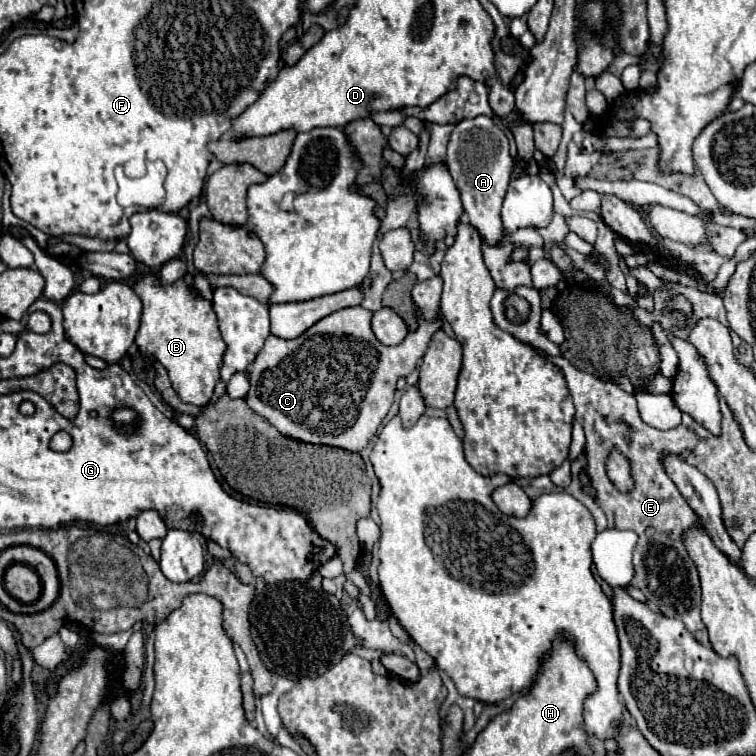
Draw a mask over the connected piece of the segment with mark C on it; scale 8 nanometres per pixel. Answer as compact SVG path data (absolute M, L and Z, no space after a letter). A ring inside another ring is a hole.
M351 306L325 316L295 340L269 336L257 358L249 366L251 390L245 398L247 404L257 414L267 418L285 436L311 444L327 444L349 452L361 452L375 436L377 428L389 412L389 406L393 404L397 378L409 376L415 370L417 360L425 354L433 332L439 328L439 322L427 324L422 318L418 318L419 328L413 334L407 334L407 338L399 346L385 346L375 338L369 322L369 310L361 306Z

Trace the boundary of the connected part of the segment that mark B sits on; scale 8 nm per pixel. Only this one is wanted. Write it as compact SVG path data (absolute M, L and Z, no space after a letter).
M143 276L135 282L135 292L143 300L141 328L135 338L139 350L145 358L159 360L167 368L171 386L183 402L205 406L213 396L225 354L213 306L201 294L189 290L183 280L159 286L155 276Z

